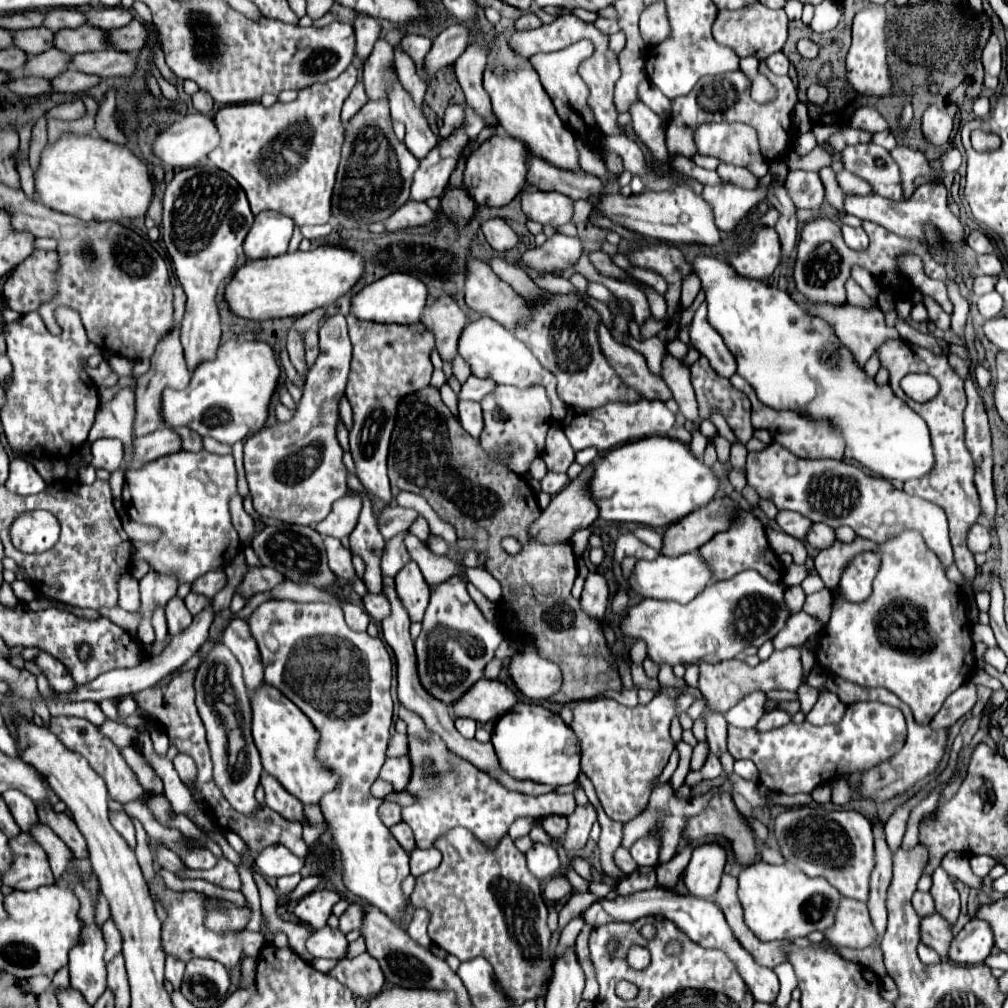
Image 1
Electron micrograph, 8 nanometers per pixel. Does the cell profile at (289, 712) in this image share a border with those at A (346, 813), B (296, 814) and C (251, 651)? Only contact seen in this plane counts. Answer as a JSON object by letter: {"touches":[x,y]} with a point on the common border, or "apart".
{"A":{"touches":[315,729]},"B":{"touches":[284,787]},"C":{"touches":[256,687]}}

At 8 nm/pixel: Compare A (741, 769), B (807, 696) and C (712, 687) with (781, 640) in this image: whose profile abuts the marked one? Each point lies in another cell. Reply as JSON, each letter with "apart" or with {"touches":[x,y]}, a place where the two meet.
{"A":"apart","B":"apart","C":{"touches":[787,649]}}

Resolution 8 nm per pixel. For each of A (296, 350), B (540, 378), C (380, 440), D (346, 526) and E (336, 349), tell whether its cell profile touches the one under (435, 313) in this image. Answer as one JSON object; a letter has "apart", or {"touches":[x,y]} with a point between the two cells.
{"A":"apart","B":{"touches":[460,337]},"C":{"touches":[431,331]},"D":"apart","E":"apart"}

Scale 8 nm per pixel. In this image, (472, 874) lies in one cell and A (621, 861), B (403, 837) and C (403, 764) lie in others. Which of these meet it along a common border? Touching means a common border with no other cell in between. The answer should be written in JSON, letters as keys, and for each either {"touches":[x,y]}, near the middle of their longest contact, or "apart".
{"A":"apart","B":"apart","C":"apart"}

